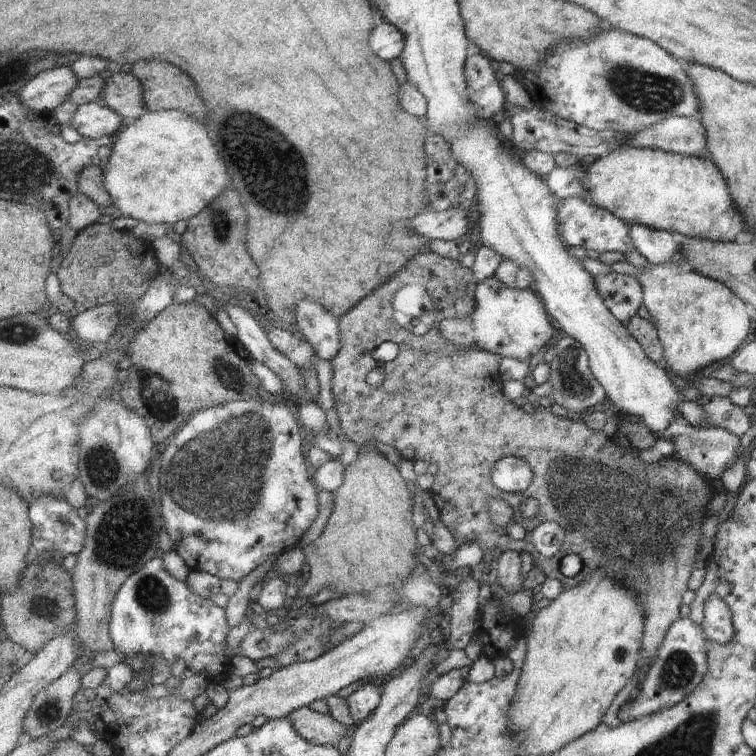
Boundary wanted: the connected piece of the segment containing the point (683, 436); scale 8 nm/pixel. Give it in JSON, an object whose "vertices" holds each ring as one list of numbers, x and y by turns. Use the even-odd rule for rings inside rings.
{"vertices":[[679,414,664,431,649,432,655,439,663,438,672,442,674,456,708,480,719,478,723,472,721,465,735,456,735,436,717,427,694,427]]}

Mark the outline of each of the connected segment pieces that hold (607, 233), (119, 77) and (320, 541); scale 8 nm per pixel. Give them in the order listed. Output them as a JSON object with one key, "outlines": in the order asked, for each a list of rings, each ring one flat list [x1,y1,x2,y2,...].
{"outlines":[[[579,197,560,199,559,202,560,236,567,246,579,246,589,248,593,252,621,252,626,253,634,249,632,239,628,235,628,225,624,221,614,217,612,213,598,206,588,204]],[[121,70,113,73,105,82,100,102,120,113,126,121,137,120,150,112,144,101,144,86,139,78,136,78,131,72,128,73]],[[364,445,355,463,346,466,343,486,336,490,335,508,323,534,312,544,305,546,306,563,311,566,309,594,321,590,337,589,342,596,353,593,371,594,377,587,402,587,420,564,417,562,417,526,414,523,414,496,412,487,403,479,403,471,397,469,384,454,369,452,375,445]]]}

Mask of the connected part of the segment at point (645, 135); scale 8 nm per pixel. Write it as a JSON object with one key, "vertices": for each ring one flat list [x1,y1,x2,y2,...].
{"vertices":[[667,117,652,127,647,127,636,133,625,133,628,140,624,143,626,147,659,149,666,153,679,153,683,156,707,158,708,152,705,148,705,131,699,120,687,117]]}

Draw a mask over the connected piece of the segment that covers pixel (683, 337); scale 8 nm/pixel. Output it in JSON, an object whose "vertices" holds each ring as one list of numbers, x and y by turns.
{"vertices":[[615,262,609,265,614,273,631,275,636,278,643,289,643,304,650,316,650,323,655,327,665,366,671,368,676,376,690,381,697,372,711,363,728,360,730,356,745,342,747,333,755,327,745,313,745,306,735,293,732,293,724,284,704,277,691,270,681,272,678,264,669,262,662,265,649,265,644,271,633,268,627,262]]}

